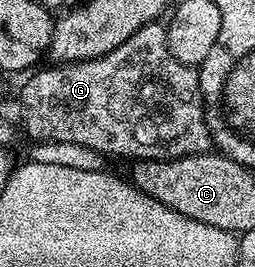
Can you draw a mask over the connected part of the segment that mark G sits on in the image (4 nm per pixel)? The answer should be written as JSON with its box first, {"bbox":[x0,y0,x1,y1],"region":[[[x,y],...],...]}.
{"bbox":[18,22,212,160],"region":[[[155,22],[136,30],[136,34],[132,34],[132,38],[128,38],[128,42],[116,46],[116,50],[112,50],[100,58],[49,67],[39,67],[37,71],[30,74],[35,74],[35,76],[27,75],[25,77],[25,79],[27,78],[26,85],[18,92],[18,112],[22,115],[20,124],[25,135],[26,132],[30,135],[31,141],[55,140],[56,142],[79,143],[80,146],[91,147],[92,150],[106,156],[107,154],[110,156],[130,156],[129,158],[134,160],[179,160],[182,156],[195,156],[201,152],[211,151],[212,141],[206,125],[206,105],[202,103],[202,92],[198,89],[198,68],[176,59],[173,52],[170,51],[170,41],[167,40],[166,29],[161,23]]]}

